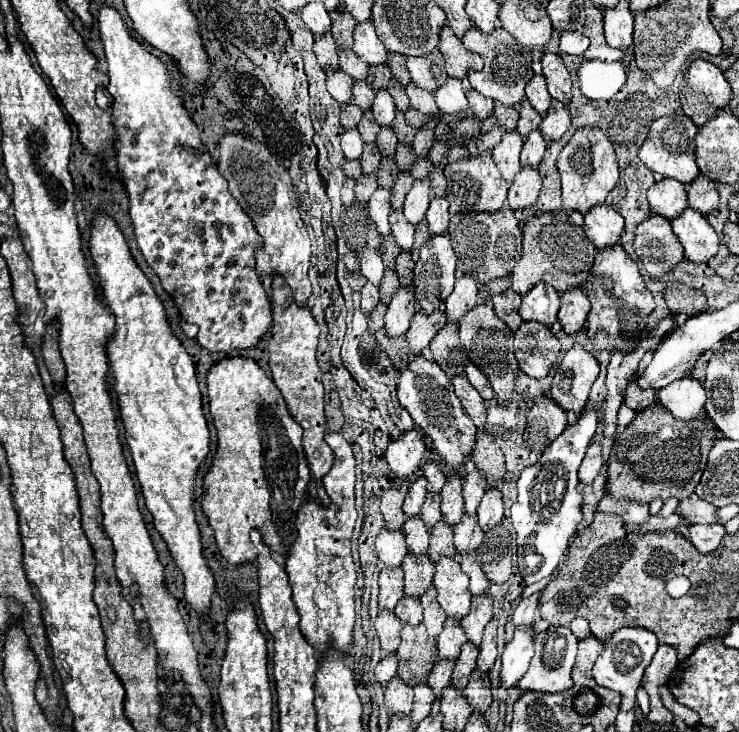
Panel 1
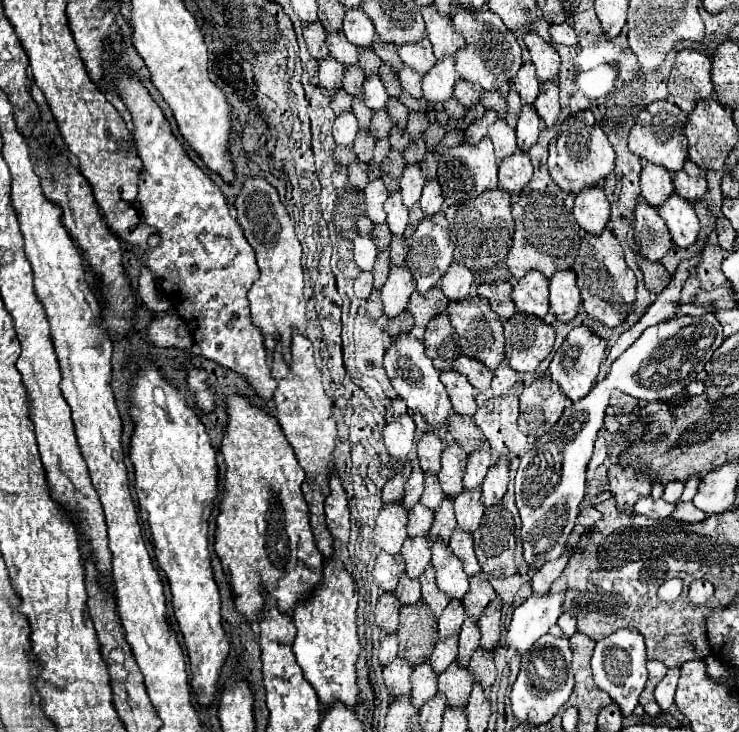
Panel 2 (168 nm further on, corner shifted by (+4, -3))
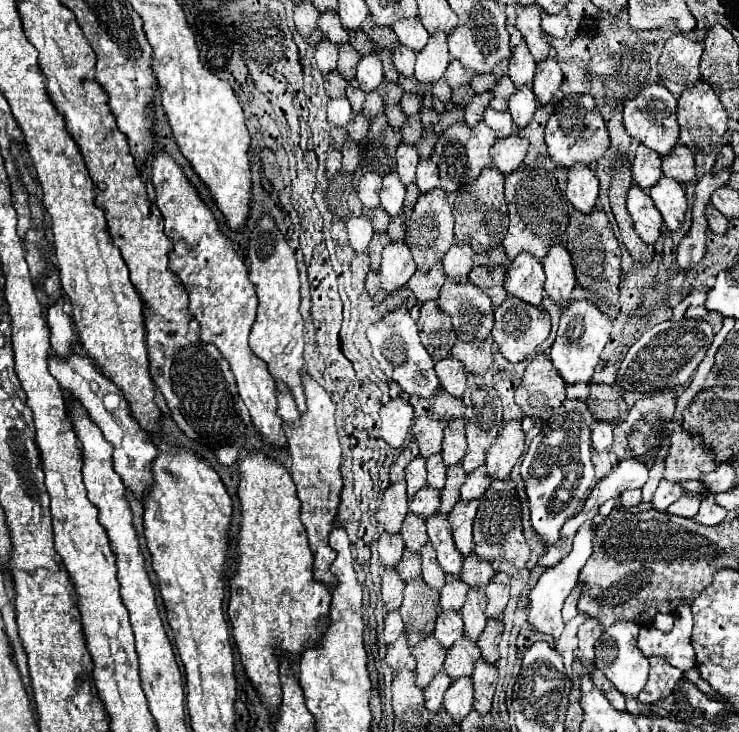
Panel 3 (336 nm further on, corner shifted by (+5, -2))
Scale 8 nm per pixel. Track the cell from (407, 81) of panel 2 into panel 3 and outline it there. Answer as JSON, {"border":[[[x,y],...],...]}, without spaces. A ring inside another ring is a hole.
{"border":[[[397,45],[393,49],[393,63],[395,63],[395,69],[405,75],[405,77],[413,77],[413,67],[415,67],[415,51],[413,49],[407,49],[407,47],[401,47]]]}

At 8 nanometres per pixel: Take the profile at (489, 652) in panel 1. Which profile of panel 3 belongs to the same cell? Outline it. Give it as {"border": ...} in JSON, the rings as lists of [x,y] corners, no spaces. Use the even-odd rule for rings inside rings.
{"border":[[[495,573],[495,577],[485,587],[487,593],[487,619],[501,619],[509,601],[509,577],[507,573]]]}

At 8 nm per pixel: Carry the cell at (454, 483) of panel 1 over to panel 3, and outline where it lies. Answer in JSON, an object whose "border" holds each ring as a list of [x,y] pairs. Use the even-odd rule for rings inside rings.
{"border":[[[453,419],[445,427],[445,439],[443,439],[443,461],[447,467],[453,467],[463,461],[467,451],[467,441],[465,441],[465,423],[463,419]]]}

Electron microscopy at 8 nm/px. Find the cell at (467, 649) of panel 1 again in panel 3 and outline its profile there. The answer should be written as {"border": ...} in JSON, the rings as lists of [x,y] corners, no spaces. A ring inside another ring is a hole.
{"border":[[[469,589],[467,593],[467,601],[461,609],[461,617],[465,623],[465,637],[467,639],[479,639],[485,625],[487,625],[487,617],[485,617],[485,605],[487,605],[487,597],[483,589]]]}

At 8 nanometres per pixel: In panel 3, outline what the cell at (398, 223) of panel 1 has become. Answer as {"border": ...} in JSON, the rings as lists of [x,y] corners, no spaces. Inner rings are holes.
{"border":[[[389,173],[383,179],[381,189],[381,207],[389,213],[389,217],[397,217],[401,213],[403,197],[405,197],[405,185],[399,181],[397,173]]]}

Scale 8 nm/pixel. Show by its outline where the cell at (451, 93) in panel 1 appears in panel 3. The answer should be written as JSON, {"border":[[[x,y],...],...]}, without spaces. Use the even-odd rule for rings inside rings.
{"border":[[[435,33],[429,37],[427,47],[417,53],[415,63],[415,79],[419,83],[435,83],[439,81],[449,65],[449,51],[447,51],[447,35]]]}

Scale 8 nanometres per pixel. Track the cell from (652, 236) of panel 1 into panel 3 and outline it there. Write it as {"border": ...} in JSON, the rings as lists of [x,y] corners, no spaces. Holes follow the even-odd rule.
{"border":[[[633,185],[627,193],[627,211],[633,217],[635,231],[639,233],[639,237],[647,245],[655,245],[663,231],[663,219],[657,207],[653,205],[651,197],[637,185]]]}

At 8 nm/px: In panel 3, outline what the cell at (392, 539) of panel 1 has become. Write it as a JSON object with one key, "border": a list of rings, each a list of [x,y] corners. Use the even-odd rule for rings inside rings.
{"border":[[[399,481],[395,485],[389,485],[383,493],[381,507],[377,511],[377,523],[383,527],[383,531],[397,535],[403,519],[407,517],[407,493],[405,493],[405,481]]]}

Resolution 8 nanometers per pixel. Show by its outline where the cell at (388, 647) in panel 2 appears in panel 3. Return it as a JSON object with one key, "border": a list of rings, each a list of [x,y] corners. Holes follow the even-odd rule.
{"border":[[[391,611],[385,617],[385,643],[391,645],[397,641],[397,637],[403,633],[403,621],[399,611]]]}

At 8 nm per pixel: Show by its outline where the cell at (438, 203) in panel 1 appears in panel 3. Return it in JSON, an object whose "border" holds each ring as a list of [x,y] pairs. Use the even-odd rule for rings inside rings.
{"border":[[[433,159],[421,161],[417,167],[417,187],[421,193],[429,193],[431,189],[439,187],[439,173],[437,173],[437,165],[433,163]]]}

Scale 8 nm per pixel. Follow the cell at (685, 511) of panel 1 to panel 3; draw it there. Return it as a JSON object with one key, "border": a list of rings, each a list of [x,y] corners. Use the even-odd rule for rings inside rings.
{"border":[[[631,489],[631,491],[625,491],[621,497],[619,497],[621,505],[627,507],[627,509],[639,509],[643,503],[641,503],[641,489]]]}

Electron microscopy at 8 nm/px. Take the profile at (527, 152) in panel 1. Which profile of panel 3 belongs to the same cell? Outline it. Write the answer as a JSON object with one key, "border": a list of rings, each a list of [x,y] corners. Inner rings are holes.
{"border":[[[523,87],[523,89],[515,91],[509,99],[509,113],[511,113],[517,129],[525,129],[529,125],[535,109],[537,109],[537,101],[535,101],[531,87]]]}

